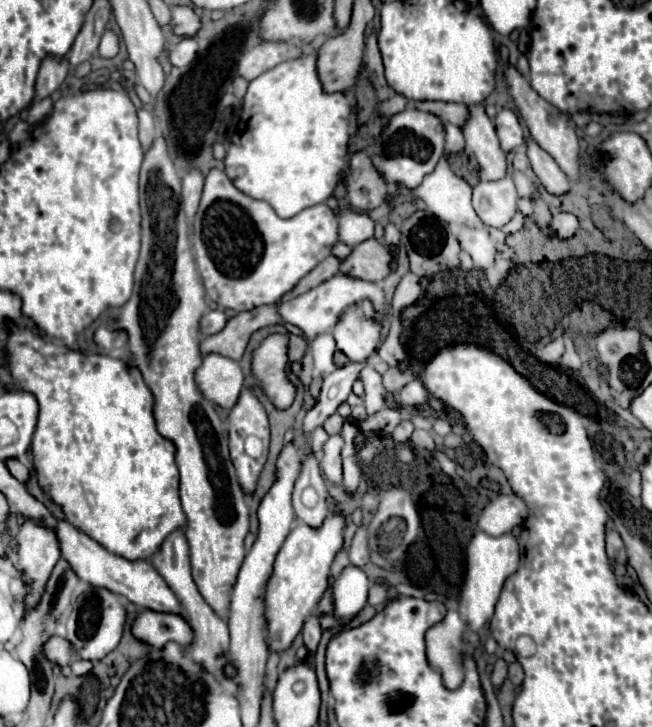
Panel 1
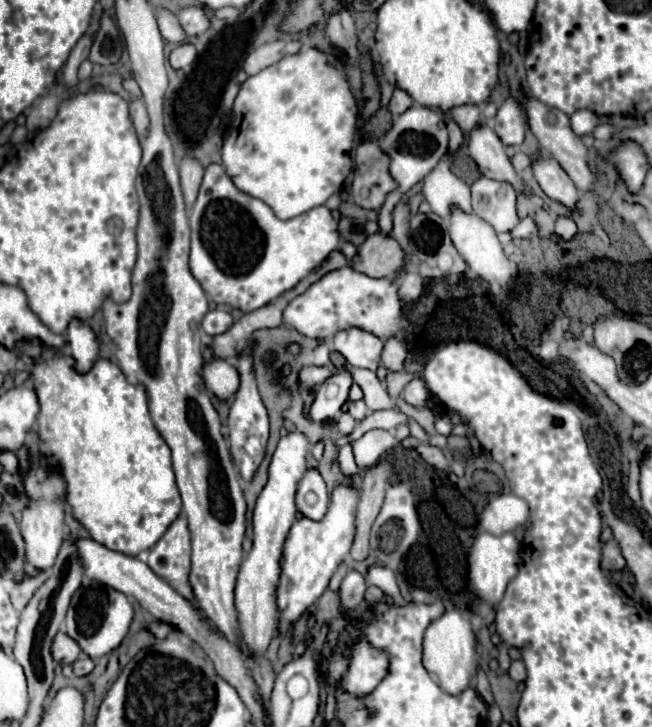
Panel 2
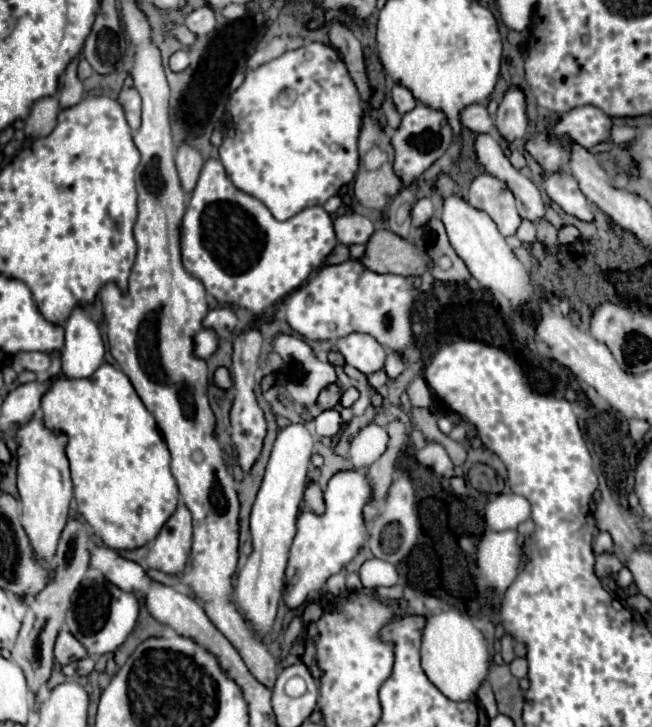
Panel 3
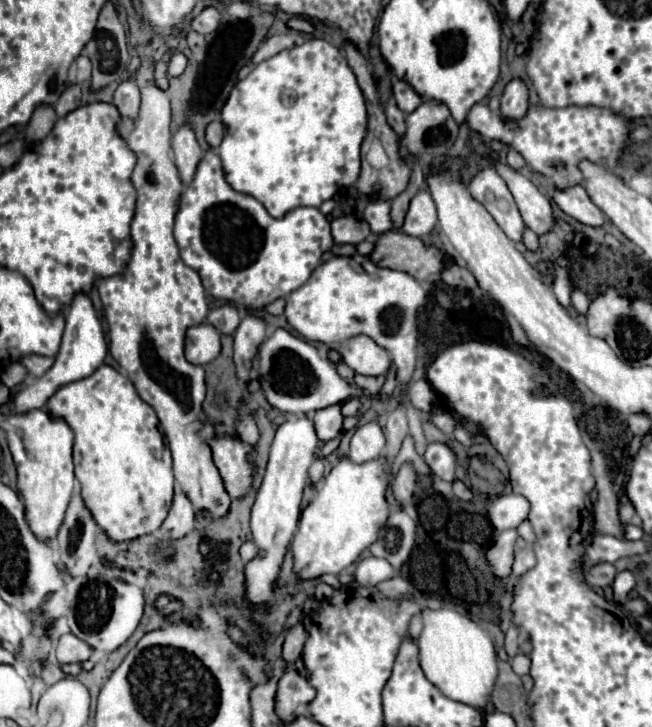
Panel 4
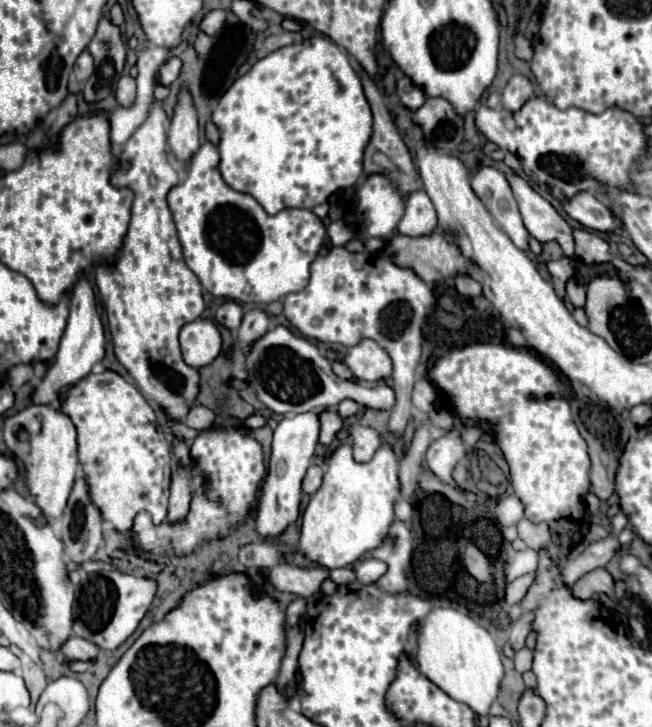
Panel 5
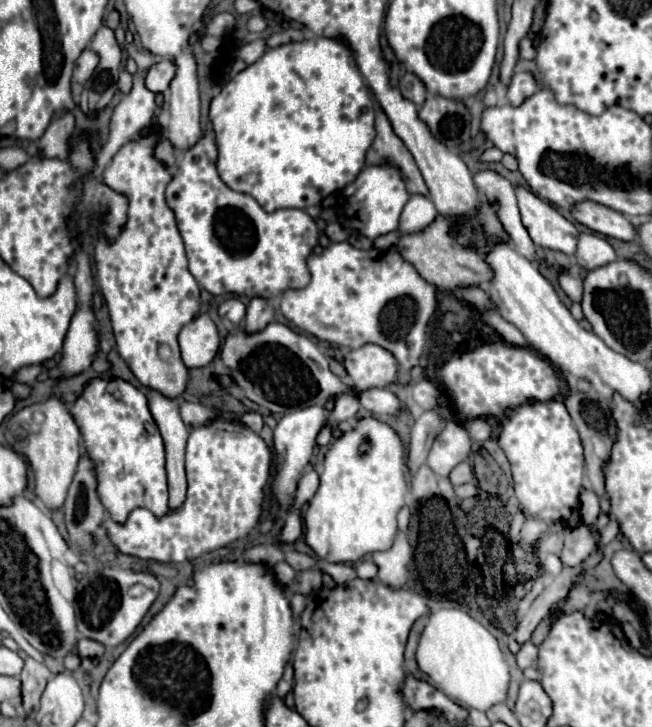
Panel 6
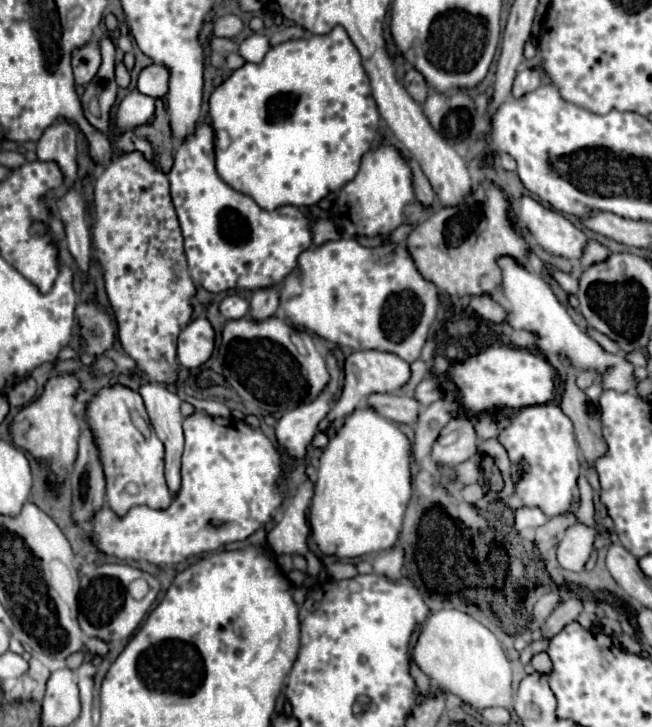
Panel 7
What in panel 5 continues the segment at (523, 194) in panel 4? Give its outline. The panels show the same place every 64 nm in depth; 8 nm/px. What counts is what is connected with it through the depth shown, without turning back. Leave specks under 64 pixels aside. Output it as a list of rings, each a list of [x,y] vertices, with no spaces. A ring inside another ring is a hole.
[[[510,176],[510,186],[518,202],[522,220],[532,238],[540,244],[558,242],[568,258],[574,256],[574,234],[572,226],[554,210],[554,206],[542,198],[524,178]]]

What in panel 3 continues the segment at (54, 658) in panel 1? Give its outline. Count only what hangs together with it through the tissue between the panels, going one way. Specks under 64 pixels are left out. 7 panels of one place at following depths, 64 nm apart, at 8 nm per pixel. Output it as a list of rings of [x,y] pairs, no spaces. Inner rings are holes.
[[[60,632],[58,640],[56,640],[54,656],[56,656],[56,662],[64,666],[64,664],[72,664],[72,662],[86,658],[88,652],[70,632]]]

